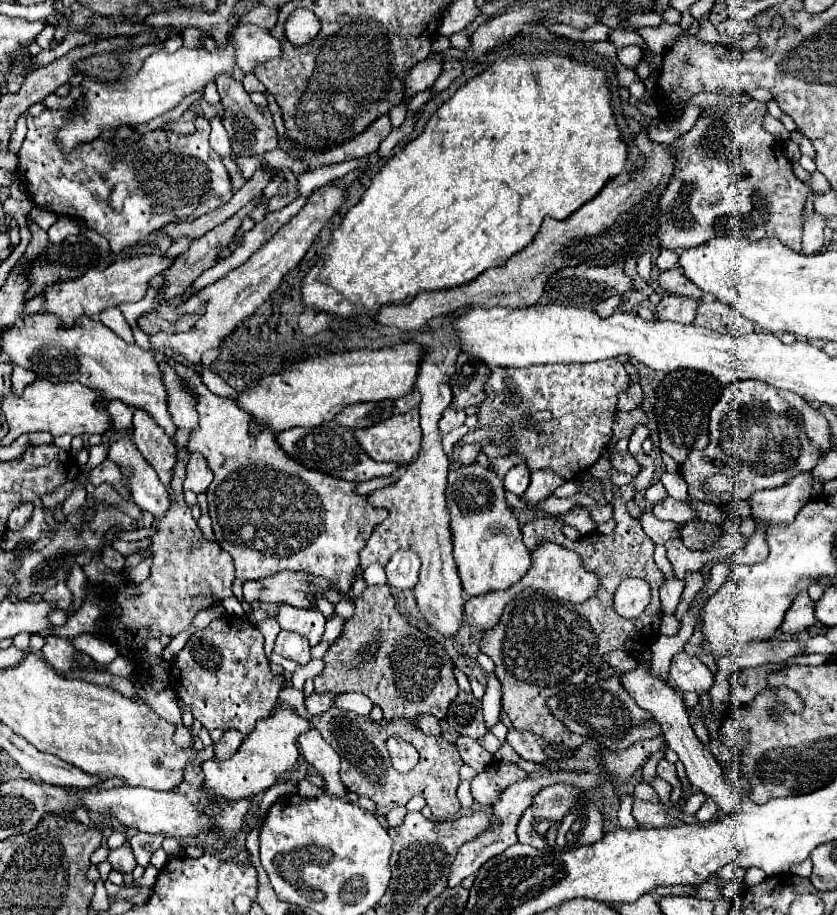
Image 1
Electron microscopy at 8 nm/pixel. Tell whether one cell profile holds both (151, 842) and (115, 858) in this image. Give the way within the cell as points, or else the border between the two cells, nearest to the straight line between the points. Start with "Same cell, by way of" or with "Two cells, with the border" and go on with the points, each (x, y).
Two cells, with the border (130, 842), (138, 865)

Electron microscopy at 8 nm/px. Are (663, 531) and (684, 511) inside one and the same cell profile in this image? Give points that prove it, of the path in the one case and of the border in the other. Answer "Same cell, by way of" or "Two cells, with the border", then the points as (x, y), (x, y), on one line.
Two cells, with the border (652, 513), (659, 520), (676, 522), (677, 524), (682, 525)

